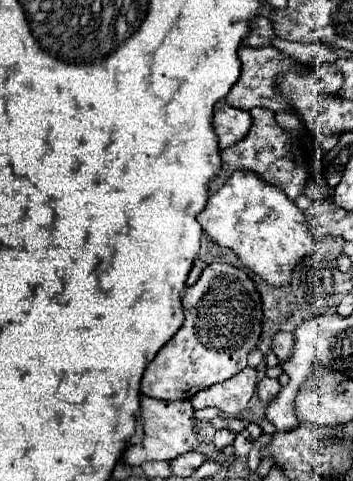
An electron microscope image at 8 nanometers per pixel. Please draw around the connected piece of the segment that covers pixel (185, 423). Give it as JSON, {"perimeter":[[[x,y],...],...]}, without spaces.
{"perimeter":[[[142,395],[140,397],[140,419],[144,425],[144,439],[138,445],[128,445],[124,459],[130,465],[142,465],[146,461],[170,461],[182,453],[192,451],[198,445],[194,433],[194,409],[190,401],[160,401]]]}

